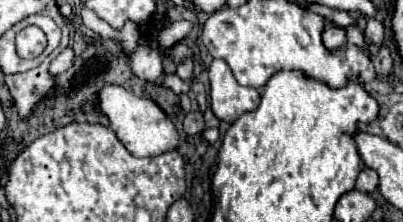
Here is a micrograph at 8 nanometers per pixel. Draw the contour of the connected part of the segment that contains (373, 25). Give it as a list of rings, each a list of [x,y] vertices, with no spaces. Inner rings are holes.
[[[369,18],[364,30],[364,36],[370,39],[378,47],[381,47],[384,40],[383,24],[375,18]]]

